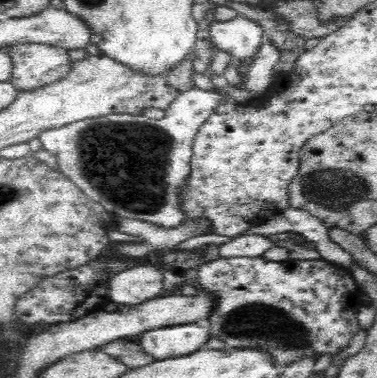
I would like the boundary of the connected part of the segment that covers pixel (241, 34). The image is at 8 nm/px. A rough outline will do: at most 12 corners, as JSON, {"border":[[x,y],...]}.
{"border":[[241,16],[215,20],[212,44],[245,68],[266,40],[261,26]]}

